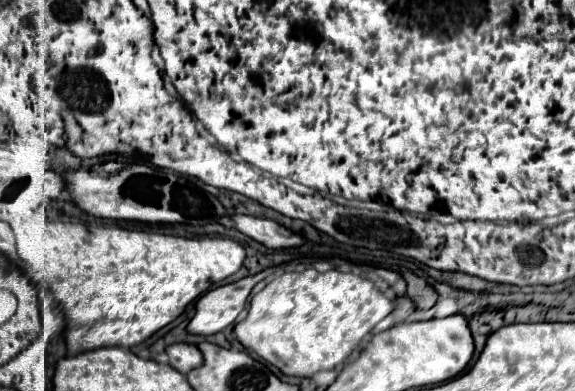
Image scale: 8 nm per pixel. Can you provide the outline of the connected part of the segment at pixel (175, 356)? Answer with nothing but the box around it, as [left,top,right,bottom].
[166,344,202,374]

